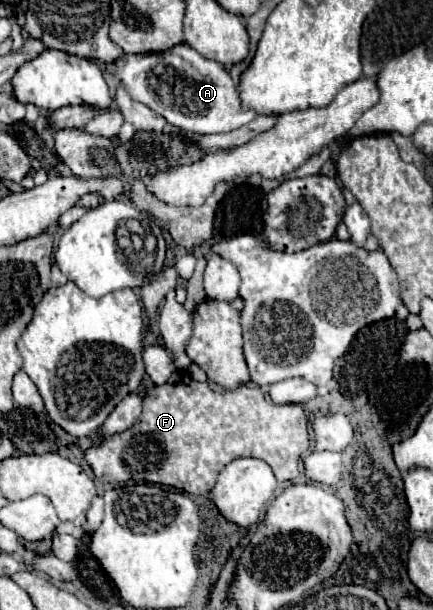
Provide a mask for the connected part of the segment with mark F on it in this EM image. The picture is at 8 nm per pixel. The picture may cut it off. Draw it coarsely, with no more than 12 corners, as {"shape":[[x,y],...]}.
{"shape":[[187,370],[85,450],[101,482],[207,494],[235,458],[279,482],[309,450],[301,404]]}

